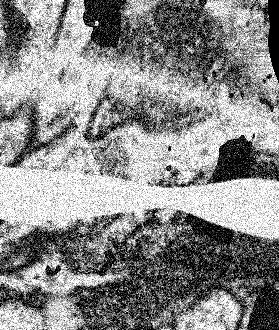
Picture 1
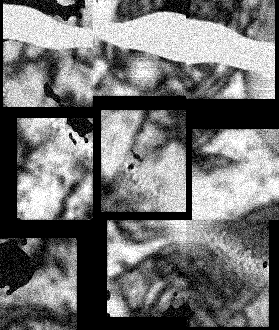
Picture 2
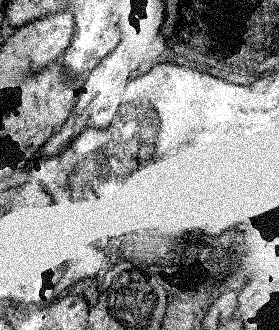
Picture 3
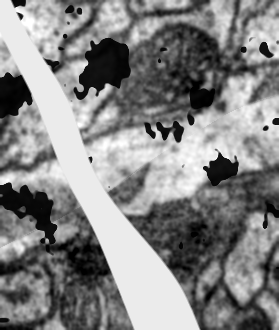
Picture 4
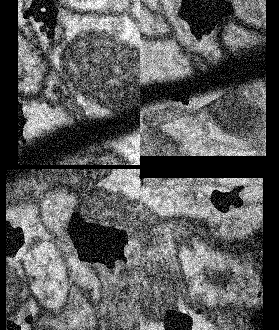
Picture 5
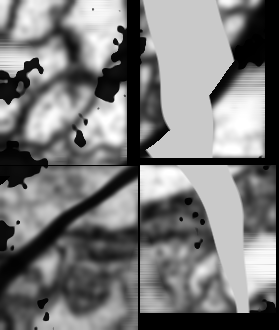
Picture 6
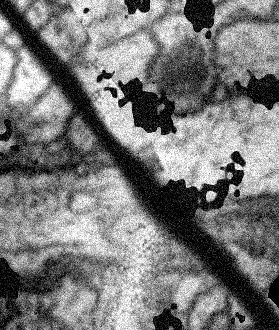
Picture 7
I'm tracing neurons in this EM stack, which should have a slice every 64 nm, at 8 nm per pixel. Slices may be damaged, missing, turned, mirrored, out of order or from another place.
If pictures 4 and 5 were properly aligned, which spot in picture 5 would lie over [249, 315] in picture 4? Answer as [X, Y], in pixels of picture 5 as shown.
[48, 327]

